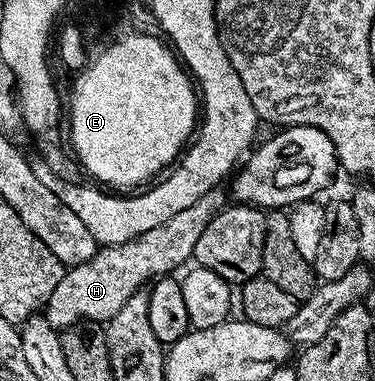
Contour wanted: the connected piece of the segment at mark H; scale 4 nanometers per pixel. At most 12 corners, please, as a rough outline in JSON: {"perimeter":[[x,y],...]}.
{"perimeter":[[224,190],[66,270],[43,308],[58,329],[104,324],[184,268]]}

